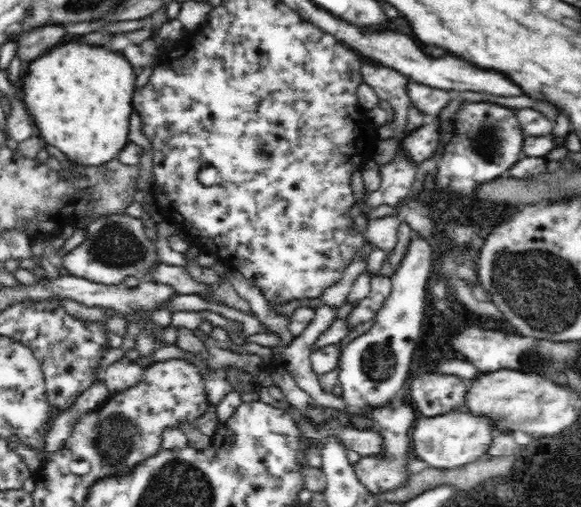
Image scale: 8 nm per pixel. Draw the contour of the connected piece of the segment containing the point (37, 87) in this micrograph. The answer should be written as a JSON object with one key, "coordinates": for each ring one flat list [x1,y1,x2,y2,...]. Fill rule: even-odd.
{"coordinates":[[66,44,66,46,58,46,52,52,48,52,46,56,34,60,28,68,28,74,22,80,22,92,24,92,24,104,27,111,30,113,31,120,36,126,37,135,44,140,48,145,58,148,63,152,67,159,73,163,78,164,81,168,86,168,93,165,102,165,106,161,118,159,118,154,126,148,129,144,128,132,130,132,130,118,133,112,133,94,138,90,139,77,134,78,134,72,130,68,128,62,124,62,124,58,116,56,114,52,106,52,104,48,90,48,90,46,78,46,78,44]]}

